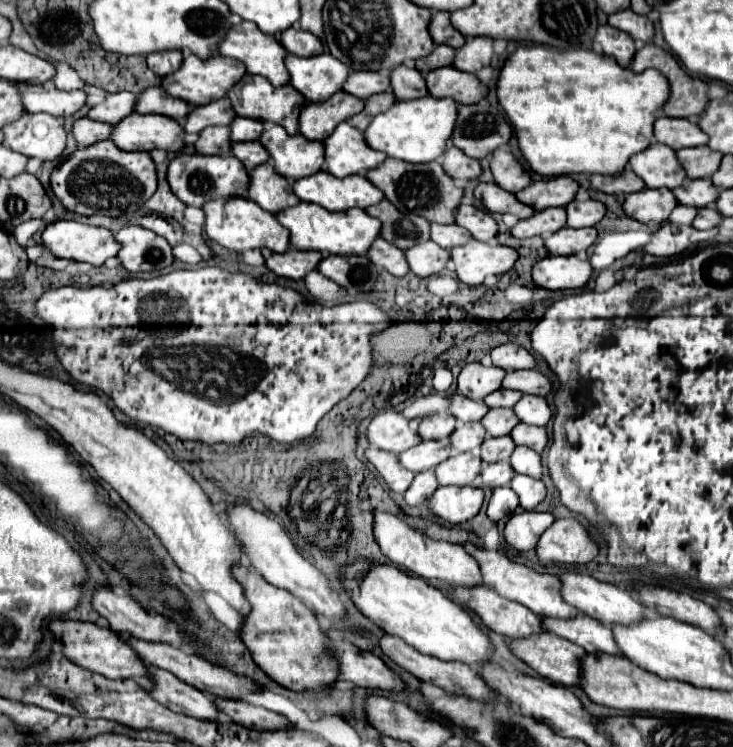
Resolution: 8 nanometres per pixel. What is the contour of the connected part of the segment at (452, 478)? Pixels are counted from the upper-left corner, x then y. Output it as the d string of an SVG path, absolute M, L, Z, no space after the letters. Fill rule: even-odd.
M457 453L435 467L439 485L471 485L481 471L481 459L473 453Z

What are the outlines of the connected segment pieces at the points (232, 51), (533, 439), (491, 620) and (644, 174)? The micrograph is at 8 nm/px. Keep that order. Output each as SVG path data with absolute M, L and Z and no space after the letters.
M241 21L239 25L233 25L229 29L229 33L225 35L225 39L221 41L219 53L241 61L247 67L249 73L265 77L271 85L285 85L285 83L289 83L289 73L287 73L287 69L283 65L283 57L287 55L287 51L283 49L283 45L273 35L265 35L263 31L259 31L259 27L255 23Z
M517 423L509 435L515 441L515 445L527 445L537 453L541 453L543 447L547 445L547 431L543 427Z
M479 585L473 589L473 595L475 599L469 601L467 607L475 611L481 621L495 633L513 639L525 639L529 635L539 635L545 631L541 619L531 609L521 603L499 597L499 593L495 593L493 589Z
M651 143L645 151L635 153L629 159L629 169L645 181L645 187L675 189L685 181L685 171L677 161L675 151L661 143Z

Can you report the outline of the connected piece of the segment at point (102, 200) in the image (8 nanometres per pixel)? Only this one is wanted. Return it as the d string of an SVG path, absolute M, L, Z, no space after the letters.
M99 141L81 147L63 159L49 175L55 197L67 211L79 215L109 215L119 217L137 211L157 189L157 173L149 153L129 153L113 145L113 141Z

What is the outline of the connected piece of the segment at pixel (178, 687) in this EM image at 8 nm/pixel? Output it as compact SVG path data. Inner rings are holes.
M151 667L153 673L153 683L155 689L151 695L165 707L173 709L175 713L183 713L195 719L209 719L209 721L219 721L219 709L215 705L215 699L189 683L181 681L169 671Z

